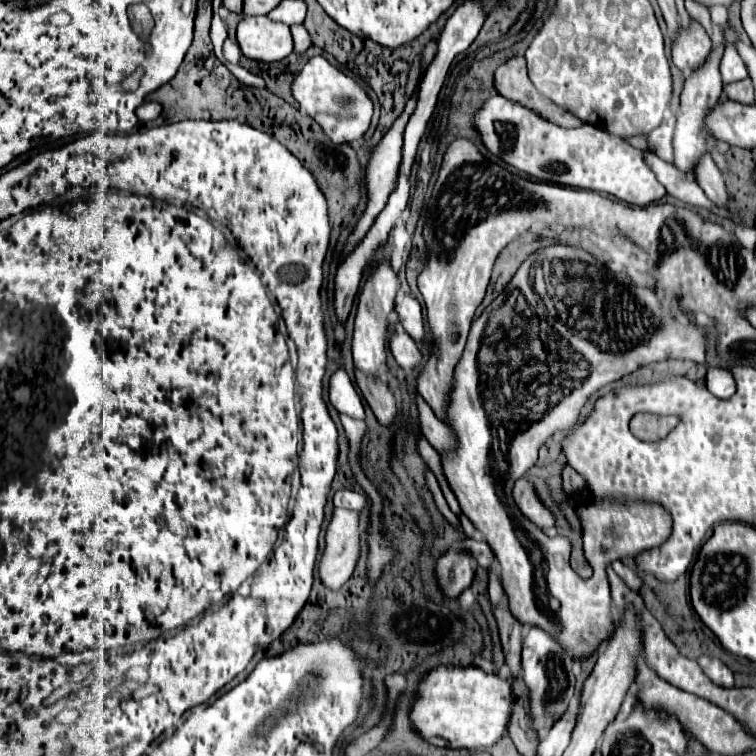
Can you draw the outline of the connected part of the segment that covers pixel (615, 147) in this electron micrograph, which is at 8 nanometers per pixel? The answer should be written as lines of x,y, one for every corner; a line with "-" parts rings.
501,95
491,97
473,119
485,147
501,157
505,163
525,171
537,179
557,185
591,189
617,197
617,201
631,205
649,205
667,195
665,187
657,181
655,173
645,161
641,149
631,147
627,141
607,135
595,125
581,125
577,129
563,129

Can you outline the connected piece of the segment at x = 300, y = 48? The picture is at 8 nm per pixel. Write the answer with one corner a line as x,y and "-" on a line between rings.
293,25
291,33
293,33
293,41
295,41
295,53
303,53
311,47
311,37
309,37
305,25

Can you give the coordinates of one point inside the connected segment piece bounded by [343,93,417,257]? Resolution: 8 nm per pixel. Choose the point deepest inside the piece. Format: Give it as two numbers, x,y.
382,170

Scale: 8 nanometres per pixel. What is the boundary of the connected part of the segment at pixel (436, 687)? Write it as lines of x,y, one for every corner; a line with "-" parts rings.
435,667
419,683
419,697
411,707
411,721
437,747
483,751
507,735
515,701
517,693
513,683
495,673
485,673
479,667

